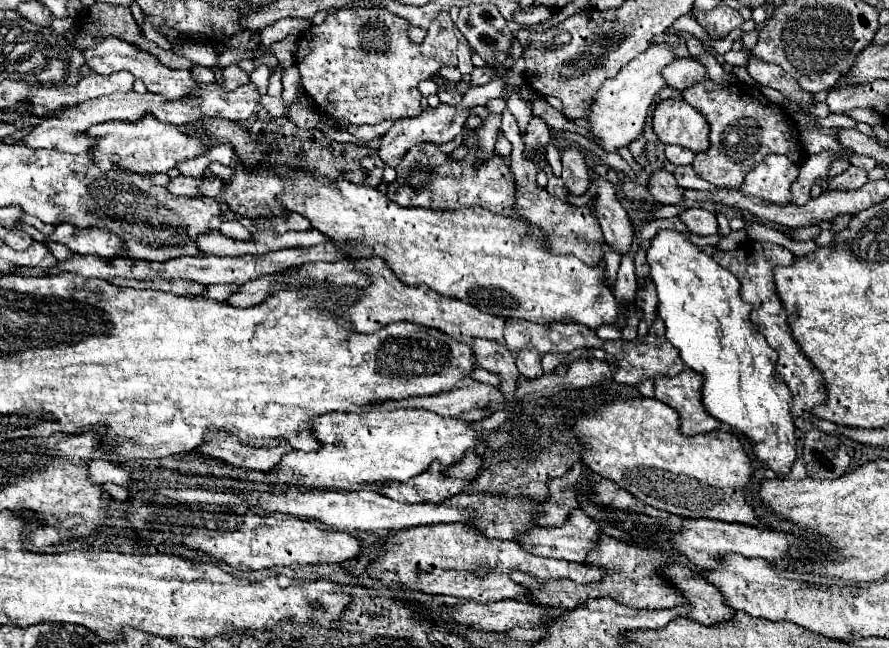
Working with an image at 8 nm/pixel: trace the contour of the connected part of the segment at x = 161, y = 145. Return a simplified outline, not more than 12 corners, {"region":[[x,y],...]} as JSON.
{"region":[[102,122],[96,162],[140,174],[208,154],[198,136],[162,124]]}

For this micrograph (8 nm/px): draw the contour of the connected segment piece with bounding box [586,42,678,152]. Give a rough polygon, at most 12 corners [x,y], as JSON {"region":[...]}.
{"region":[[650,44],[606,80],[586,118],[616,152],[640,136],[672,44]]}

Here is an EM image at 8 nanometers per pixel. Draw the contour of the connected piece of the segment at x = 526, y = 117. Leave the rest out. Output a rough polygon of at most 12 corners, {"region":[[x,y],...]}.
{"region":[[516,90],[506,96],[506,108],[516,118],[520,134],[534,116],[532,104]]}

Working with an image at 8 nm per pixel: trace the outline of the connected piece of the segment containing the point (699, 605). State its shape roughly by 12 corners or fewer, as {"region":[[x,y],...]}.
{"region":[[686,564],[662,570],[688,598],[688,618],[706,626],[732,622],[724,594]]}

